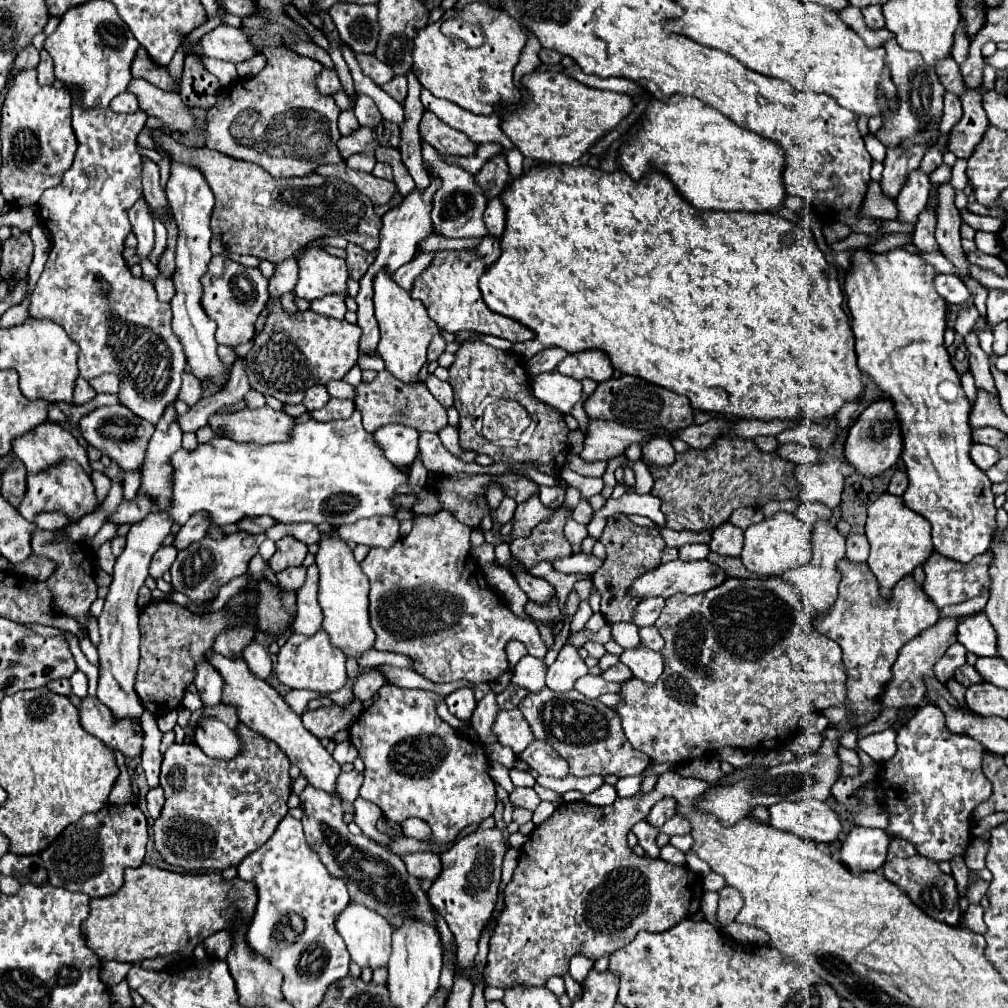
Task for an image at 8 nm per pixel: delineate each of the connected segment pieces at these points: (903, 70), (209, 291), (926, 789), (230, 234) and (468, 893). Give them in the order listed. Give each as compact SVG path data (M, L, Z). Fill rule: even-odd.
M889 40L885 44L887 50L887 68L891 70L891 80L895 82L895 88L899 90L899 106L895 110L889 110L883 114L883 126L875 134L875 138L885 146L885 148L899 148L905 138L919 134L921 130L929 126L939 126L941 116L943 116L943 94L945 88L939 82L937 74L933 68L929 68L923 58L915 52L903 50L895 40Z
M213 256L209 262L209 272L203 276L203 298L201 304L211 320L217 322L217 342L227 346L239 346L253 338L255 320L265 308L269 298L267 294L267 278L259 272L259 268L245 268L227 256Z
M933 704L921 706L921 708L917 710L917 714L915 714L907 724L903 724L903 726L899 728L899 732L897 732L897 754L895 754L891 760L887 760L887 762L881 764L879 776L877 776L877 786L883 790L883 804L891 810L891 824L889 824L889 828L887 828L889 836L899 836L899 838L909 840L909 842L917 848L917 852L919 852L921 856L927 856L927 858L931 858L931 860L935 860L935 862L939 862L939 860L951 860L953 856L961 856L961 854L965 852L965 848L971 844L971 832L969 832L969 830L971 830L971 812L973 812L973 808L975 808L979 802L987 800L987 798L991 796L991 792L993 792L993 786L991 786L991 782L985 778L981 764L983 764L983 746L981 746L977 740L973 740L973 738L969 738L969 736L951 734L951 732L947 730L943 710L939 710L939 708L933 706Z
M161 128L153 130L151 138L167 152L169 160L195 166L205 176L215 194L211 230L229 252L281 262L291 258L293 252L309 240L319 240L323 236L343 236L369 252L379 248L381 218L375 214L371 200L339 178L311 174L277 180L261 166L219 154L207 146L185 148L175 136L165 134Z
M497 828L475 830L453 848L441 854L443 874L429 888L429 898L439 914L443 914L457 940L457 964L461 968L471 966L477 956L477 938L491 918L497 902L497 890L501 882L501 862L507 852L503 836Z

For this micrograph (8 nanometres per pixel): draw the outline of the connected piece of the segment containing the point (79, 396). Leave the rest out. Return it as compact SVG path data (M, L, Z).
M79 378L77 384L75 384L75 398L73 398L73 404L75 404L75 406L81 406L81 404L89 402L91 398L95 398L95 394L97 394L97 392L91 390L89 382L87 382L85 378Z

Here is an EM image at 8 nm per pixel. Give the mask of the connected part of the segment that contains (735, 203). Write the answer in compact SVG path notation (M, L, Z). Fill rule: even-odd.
M675 94L669 100L653 100L645 112L643 128L621 148L621 168L639 180L649 168L661 170L671 178L681 196L699 210L745 210L745 212L777 212L783 208L787 192L783 192L783 166L785 154L775 140L763 138L755 132L749 132L721 112L705 106L701 100L691 96Z

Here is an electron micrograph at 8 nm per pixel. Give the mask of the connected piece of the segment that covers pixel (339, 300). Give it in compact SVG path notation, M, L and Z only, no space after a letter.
M327 296L327 298L319 298L315 302L311 302L311 308L315 314L321 314L325 318L335 318L341 320L347 312L345 308L345 296Z

